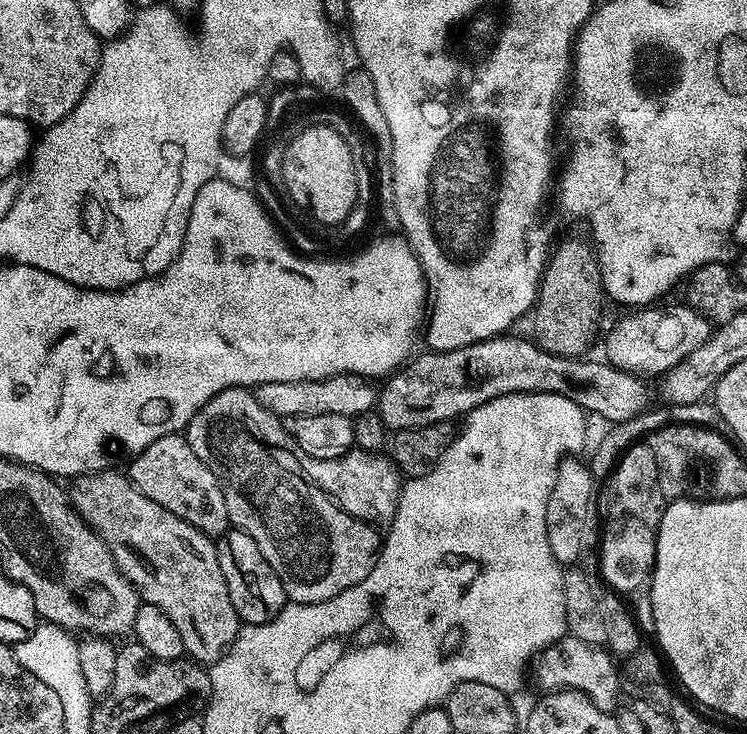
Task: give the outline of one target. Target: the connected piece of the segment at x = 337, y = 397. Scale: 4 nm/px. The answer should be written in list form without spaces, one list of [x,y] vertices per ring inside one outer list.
[[[331,376],[325,380],[302,382],[266,382],[256,385],[256,397],[266,410],[281,418],[298,414],[342,414],[357,417],[371,412],[378,404],[378,388],[371,379],[362,376]]]

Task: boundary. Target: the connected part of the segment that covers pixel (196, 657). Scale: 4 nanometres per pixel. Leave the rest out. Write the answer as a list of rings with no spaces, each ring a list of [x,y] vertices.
[[[123,471],[77,476],[70,499],[81,518],[107,542],[116,565],[137,588],[143,603],[158,606],[182,634],[185,653],[201,666],[217,664],[228,653],[242,627],[230,602],[213,537],[190,526],[178,514],[150,502]]]

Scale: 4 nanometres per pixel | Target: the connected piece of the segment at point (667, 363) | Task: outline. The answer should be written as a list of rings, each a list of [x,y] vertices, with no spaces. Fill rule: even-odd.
[[[683,303],[673,308],[646,306],[622,319],[610,332],[604,348],[608,351],[607,363],[613,364],[623,372],[634,372],[641,378],[663,377],[674,366],[678,366],[694,350],[712,339],[713,325],[702,314]],[[681,304],[681,305],[680,305]]]

